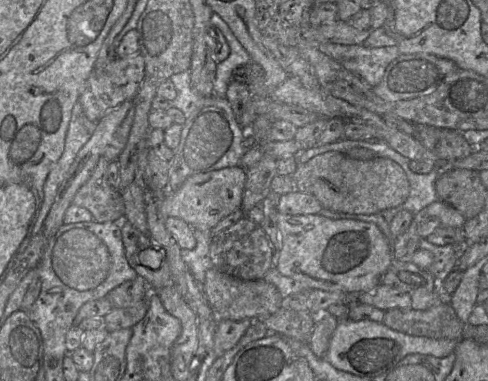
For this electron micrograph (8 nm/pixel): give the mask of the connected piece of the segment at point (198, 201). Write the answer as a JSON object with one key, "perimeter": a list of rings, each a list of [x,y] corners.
{"perimeter":[[[241,166],[189,176],[177,189],[165,193],[160,212],[165,218],[184,220],[193,229],[211,231],[220,220],[241,207],[246,180],[246,169]]]}

